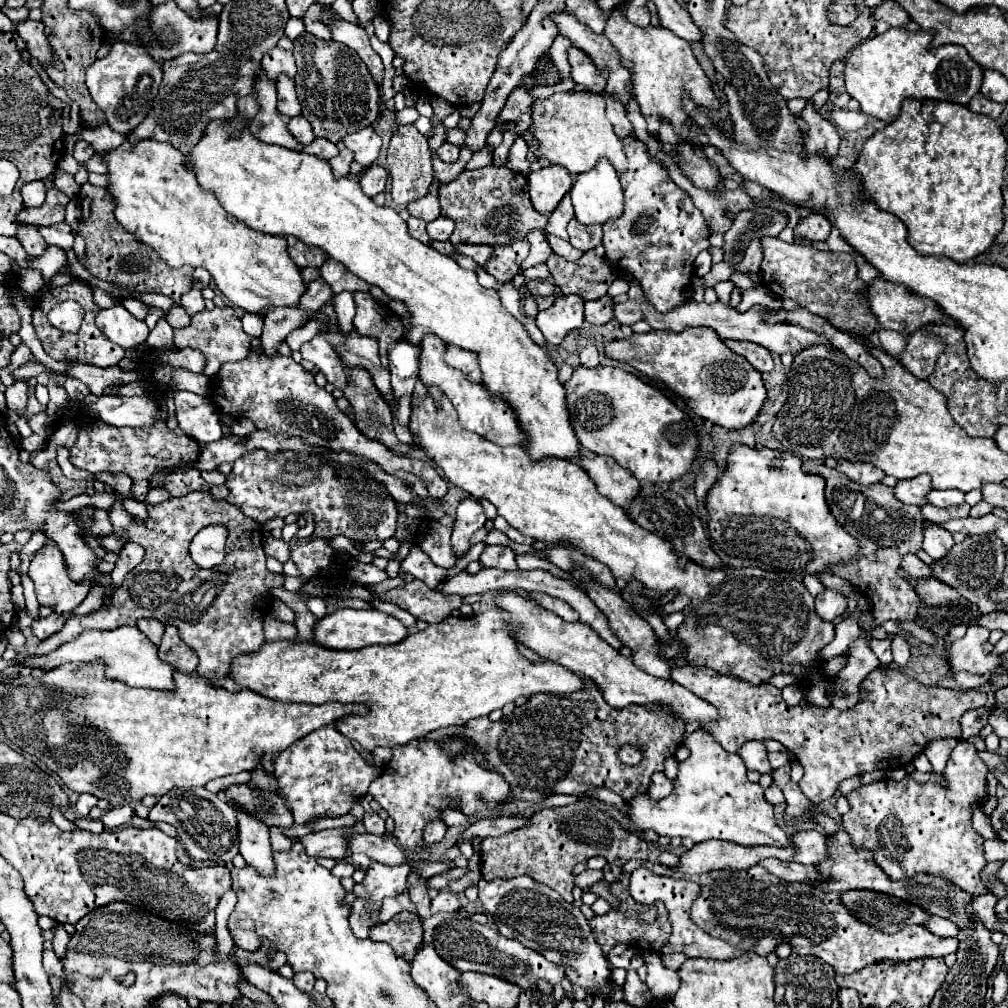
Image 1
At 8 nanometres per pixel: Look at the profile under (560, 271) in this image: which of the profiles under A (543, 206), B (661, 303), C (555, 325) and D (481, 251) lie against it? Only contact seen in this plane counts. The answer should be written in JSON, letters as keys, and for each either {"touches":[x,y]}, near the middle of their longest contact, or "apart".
{"A":"apart","B":{"touches":[610,263]},"C":{"touches":[575,294]},"D":"apart"}

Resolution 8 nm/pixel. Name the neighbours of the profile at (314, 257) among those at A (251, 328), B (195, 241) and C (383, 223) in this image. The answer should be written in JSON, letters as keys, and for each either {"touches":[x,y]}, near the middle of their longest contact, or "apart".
{"A":"apart","B":{"touches":[290,256]},"C":{"touches":[307,245]}}

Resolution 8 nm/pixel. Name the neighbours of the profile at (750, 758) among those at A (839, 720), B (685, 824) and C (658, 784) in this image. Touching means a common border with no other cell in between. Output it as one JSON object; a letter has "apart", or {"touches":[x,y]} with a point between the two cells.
{"A":{"touches":[749,740]},"B":{"touches":[742,760]},"C":"apart"}

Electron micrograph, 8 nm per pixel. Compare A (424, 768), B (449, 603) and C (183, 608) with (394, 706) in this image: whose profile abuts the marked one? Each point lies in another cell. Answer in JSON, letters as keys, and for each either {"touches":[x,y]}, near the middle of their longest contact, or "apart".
{"A":{"touches":[408,742]},"B":{"touches":[440,620]},"C":{"touches":[240,654]}}

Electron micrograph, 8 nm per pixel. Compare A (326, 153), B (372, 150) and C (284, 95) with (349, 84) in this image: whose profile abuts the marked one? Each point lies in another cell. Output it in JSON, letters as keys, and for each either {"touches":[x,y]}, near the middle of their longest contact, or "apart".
{"A":{"touches":[326,139]},"B":{"touches":[356,130]},"C":{"touches":[297,95]}}

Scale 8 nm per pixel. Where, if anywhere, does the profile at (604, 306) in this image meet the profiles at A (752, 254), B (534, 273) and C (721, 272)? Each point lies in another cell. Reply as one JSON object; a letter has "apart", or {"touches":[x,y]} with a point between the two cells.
{"A":"apart","B":"apart","C":"apart"}

